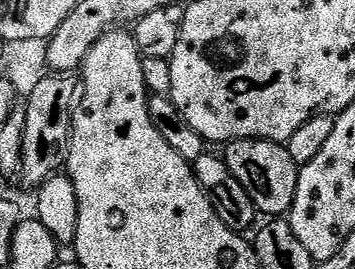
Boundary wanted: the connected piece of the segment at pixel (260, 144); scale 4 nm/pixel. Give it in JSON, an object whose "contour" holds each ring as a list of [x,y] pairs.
{"contour":[[[236,139],[225,144],[224,158],[228,169],[244,185],[248,197],[252,197],[255,208],[266,217],[282,217],[290,210],[296,197],[299,164],[292,161],[288,149],[280,143],[267,139]]]}

